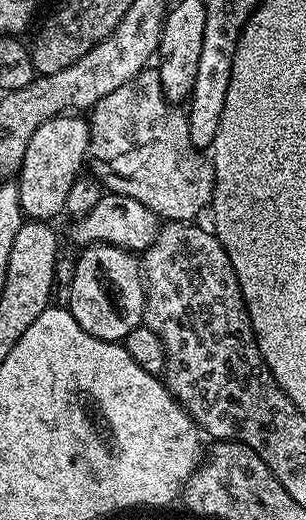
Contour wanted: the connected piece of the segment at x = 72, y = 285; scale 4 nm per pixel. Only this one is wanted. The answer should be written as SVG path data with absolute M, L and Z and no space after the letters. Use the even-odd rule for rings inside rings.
M102 242L80 251L69 282L67 308L79 328L104 342L124 343L127 332L142 325L145 316L145 280L136 253Z

